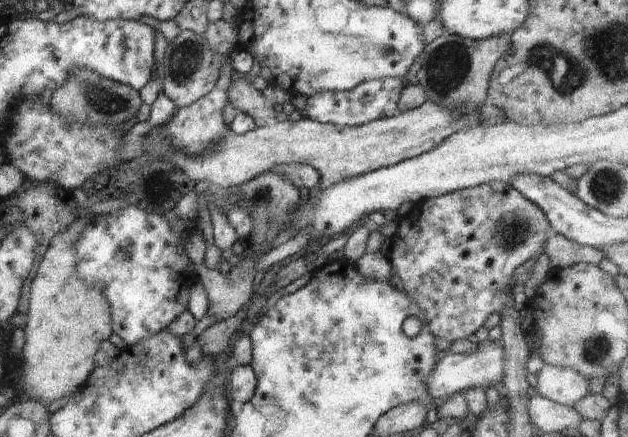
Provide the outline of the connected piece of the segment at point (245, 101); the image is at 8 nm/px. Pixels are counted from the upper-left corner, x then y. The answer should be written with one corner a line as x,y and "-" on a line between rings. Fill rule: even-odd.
247,79
232,81
227,94
228,103
231,103
238,112
249,115
257,127
264,125
264,119
275,117
273,105

